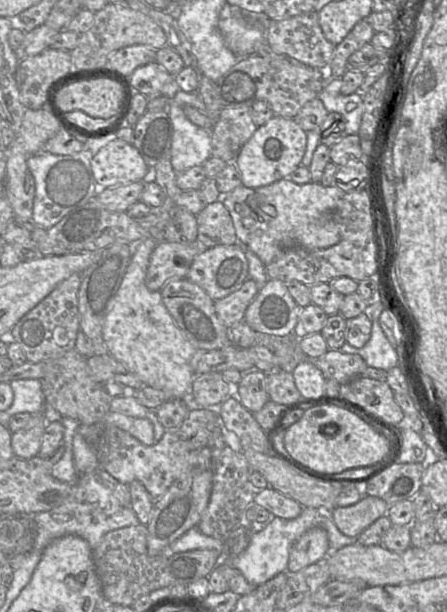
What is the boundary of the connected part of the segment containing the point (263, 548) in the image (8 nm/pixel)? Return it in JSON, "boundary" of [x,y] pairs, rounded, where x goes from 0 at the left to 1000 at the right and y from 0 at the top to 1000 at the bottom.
{"boundary":[[[678,828],[673,840],[655,848],[615,843],[588,866],[564,873],[550,899],[523,913],[523,926],[544,938],[559,954],[582,958],[595,953],[626,935],[642,931],[653,892],[680,869],[700,861],[718,861],[732,868],[734,905],[752,902],[770,892],[799,887],[799,877],[781,877],[758,868],[740,846],[740,837],[734,835],[725,828],[709,832]]]}

